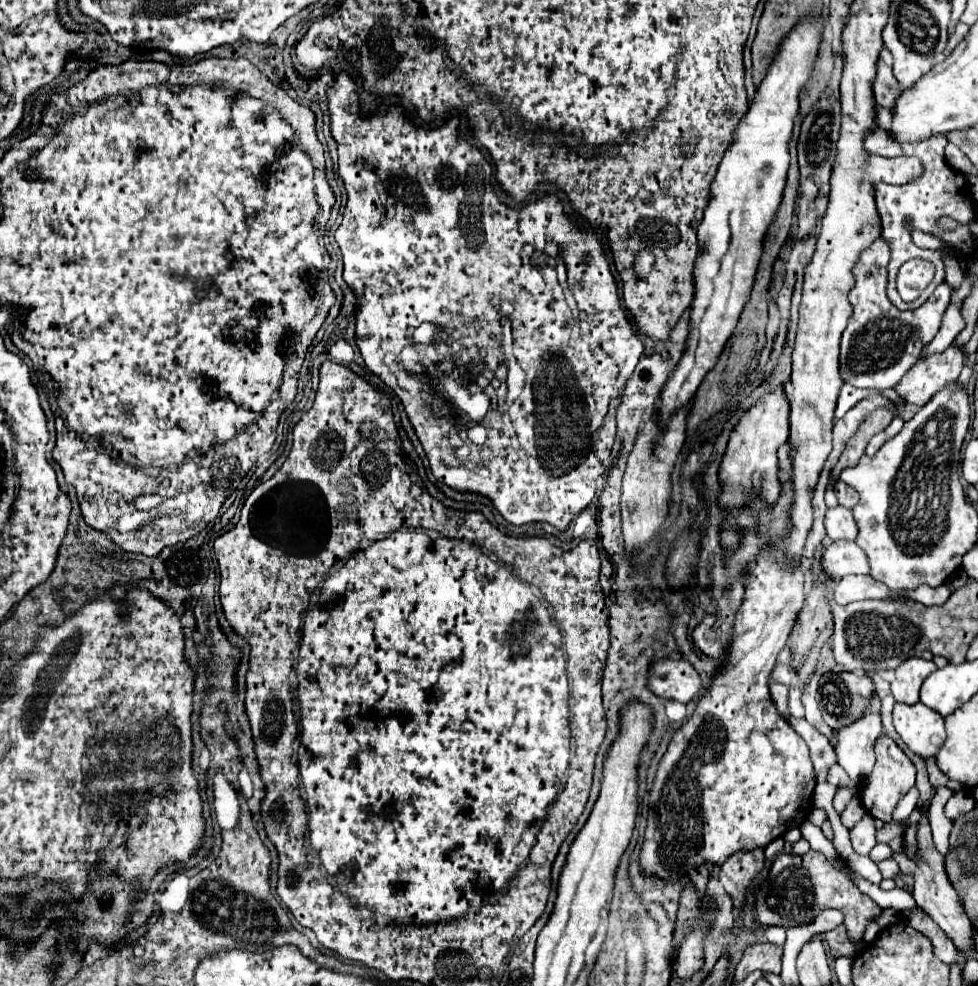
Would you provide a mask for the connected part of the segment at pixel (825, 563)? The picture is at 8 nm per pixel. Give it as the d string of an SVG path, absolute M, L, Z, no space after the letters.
M830 541L822 551L822 573L830 581L840 581L850 573L868 573L868 559L854 541Z

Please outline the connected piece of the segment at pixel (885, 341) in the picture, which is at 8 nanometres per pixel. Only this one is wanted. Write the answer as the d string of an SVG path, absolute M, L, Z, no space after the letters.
M878 237L866 251L860 253L860 259L852 269L856 285L848 297L854 313L842 333L840 377L844 383L860 389L880 391L896 387L904 373L908 373L908 365L914 365L914 339L932 339L938 333L942 315L950 303L950 293L936 291L918 309L896 309L886 295L888 261L888 245L884 245L882 237Z

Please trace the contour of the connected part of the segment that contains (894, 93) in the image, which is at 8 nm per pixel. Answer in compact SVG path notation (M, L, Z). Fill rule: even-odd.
M882 59L878 61L878 69L876 69L876 77L874 77L872 89L874 89L876 105L886 107L888 111L892 111L894 101L900 95L900 87L898 87L898 81L896 81L896 77L892 73L892 67L886 65Z

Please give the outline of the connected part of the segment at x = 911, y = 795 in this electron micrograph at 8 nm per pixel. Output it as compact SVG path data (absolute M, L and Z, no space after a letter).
M912 787L912 789L908 791L908 795L896 805L894 815L892 815L892 821L906 821L906 817L914 811L916 803L918 803L918 789Z

